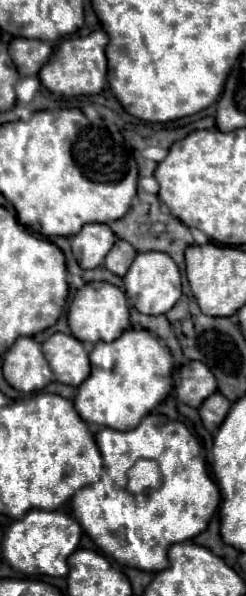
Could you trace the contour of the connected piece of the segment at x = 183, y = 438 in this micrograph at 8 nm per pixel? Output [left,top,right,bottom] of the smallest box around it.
[72,415,220,571]

